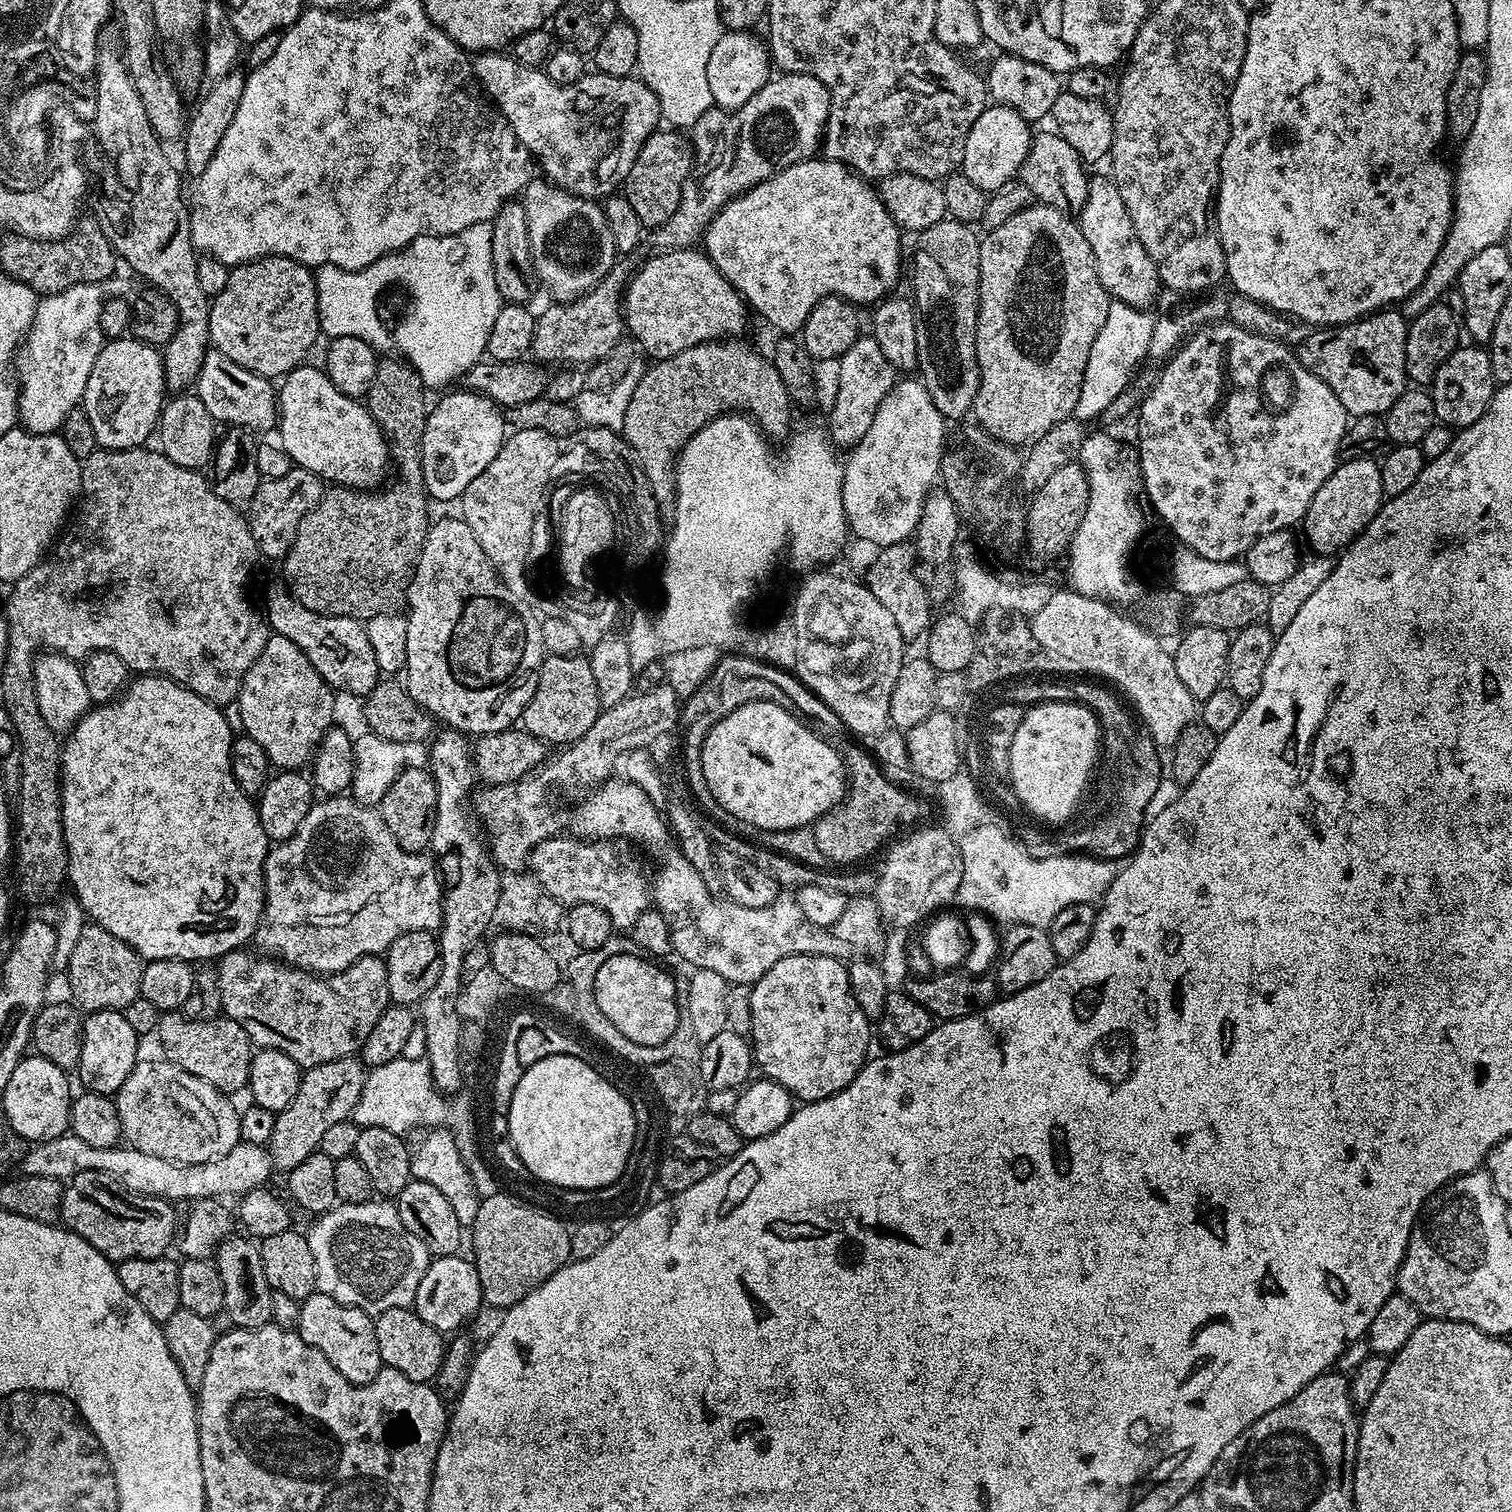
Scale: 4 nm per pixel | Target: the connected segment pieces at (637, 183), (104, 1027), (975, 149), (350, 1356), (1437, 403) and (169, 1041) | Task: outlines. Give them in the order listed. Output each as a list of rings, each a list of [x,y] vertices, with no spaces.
[[[657,130],[646,138],[646,142],[640,146],[638,154],[634,158],[634,166],[630,166],[630,174],[622,185],[622,195],[628,199],[630,206],[638,213],[638,222],[644,224],[645,229],[660,228],[678,210],[682,198],[682,186],[689,183],[692,168],[694,169],[694,144],[688,140],[683,131],[680,130]]]
[[[102,1010],[101,1012],[90,1012],[84,1016],[84,1033],[82,1034],[82,1058],[80,1059],[80,1066],[78,1069],[78,1075],[80,1075],[80,1080],[84,1083],[83,1087],[89,1092],[97,1092],[103,1096],[112,1096],[113,1094],[120,1091],[122,1082],[126,1082],[126,1078],[134,1070],[134,1066],[138,1063],[138,1055],[136,1056],[136,1051],[139,1050],[141,1041],[138,1039],[134,1029],[126,1022],[123,1011],[120,1010]]]
[[[993,103],[984,109],[984,113],[974,122],[970,134],[966,138],[966,150],[962,171],[974,186],[978,186],[985,194],[998,190],[1006,182],[1017,179],[1020,168],[1024,164],[1026,154],[1032,145],[1034,135],[1029,121],[1005,104]]]
[[[313,1290],[308,1297],[300,1301],[300,1337],[310,1346],[322,1350],[351,1384],[365,1384],[373,1380],[381,1370],[380,1355],[378,1354],[378,1338],[373,1317],[360,1308],[338,1302],[330,1298],[325,1292]]]
[[[1472,342],[1458,346],[1450,354],[1450,358],[1442,362],[1430,385],[1437,421],[1453,430],[1469,428],[1474,422],[1478,422],[1478,418],[1482,418],[1482,414],[1486,414],[1497,387],[1487,347],[1477,346]]]
[[[180,1010],[163,1013],[155,1031],[155,1035],[160,1036],[163,1059],[210,1082],[210,1086],[214,1086],[219,1092],[233,1094],[232,1092],[243,1089],[248,1083],[254,1045],[246,1030],[238,1026],[238,1022],[227,1018],[206,1019],[186,1017]]]

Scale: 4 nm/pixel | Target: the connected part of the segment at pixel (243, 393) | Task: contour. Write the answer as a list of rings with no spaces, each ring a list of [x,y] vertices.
[[[210,350],[204,355],[194,392],[206,410],[210,410],[213,420],[224,426],[246,428],[253,434],[261,434],[267,428],[275,429],[278,424],[278,396],[268,384],[271,384],[269,377],[254,374],[238,366],[238,362],[230,362],[230,358],[221,352]]]

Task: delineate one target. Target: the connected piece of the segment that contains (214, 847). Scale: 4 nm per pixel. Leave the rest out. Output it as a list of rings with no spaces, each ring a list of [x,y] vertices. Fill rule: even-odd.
[[[140,674],[125,687],[123,693],[117,696],[112,703],[101,704],[85,712],[82,719],[73,726],[72,731],[67,733],[66,739],[63,741],[60,750],[60,809],[62,810],[64,841],[66,842],[66,850],[68,851],[67,883],[70,885],[70,888],[72,884],[74,890],[72,892],[84,909],[87,919],[91,921],[91,923],[102,926],[106,930],[110,930],[110,934],[114,934],[114,938],[122,938],[122,942],[126,942],[145,961],[187,960],[189,962],[197,962],[196,960],[212,960],[211,962],[216,962],[228,952],[243,949],[245,945],[247,945],[244,943],[246,943],[247,940],[251,941],[253,937],[255,937],[256,927],[258,926],[260,915],[264,909],[264,859],[268,857],[270,841],[267,834],[262,830],[262,822],[256,813],[256,804],[239,788],[238,782],[235,781],[234,774],[232,773],[231,760],[233,739],[233,730],[226,722],[223,711],[221,711],[217,705],[211,704],[208,700],[203,700],[201,696],[194,694],[189,688],[183,688],[182,685],[176,683],[174,680],[168,679],[166,676],[161,676],[159,674]]]

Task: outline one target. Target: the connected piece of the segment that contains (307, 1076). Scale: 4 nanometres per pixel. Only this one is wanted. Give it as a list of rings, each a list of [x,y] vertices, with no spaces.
[[[359,1055],[338,1058],[334,1062],[322,1062],[307,1069],[300,1077],[298,1094],[280,1112],[276,1113],[274,1132],[267,1144],[272,1157],[273,1169],[291,1170],[320,1148],[322,1138],[334,1122],[342,1122],[353,1115],[359,1096],[362,1094],[366,1065]]]

